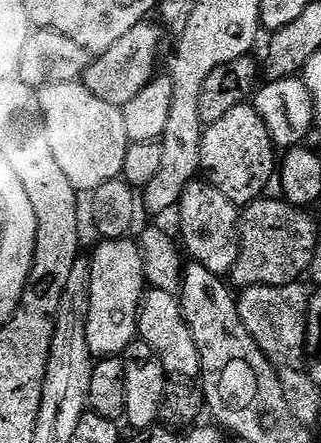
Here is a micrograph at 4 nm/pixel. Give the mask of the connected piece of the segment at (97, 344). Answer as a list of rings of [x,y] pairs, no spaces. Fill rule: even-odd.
[[[134,239],[121,241],[99,240],[90,263],[90,302],[86,316],[86,334],[88,347],[95,358],[117,357],[123,353],[138,337],[138,314],[142,307],[142,298],[148,292],[146,279],[146,258],[139,242]]]

